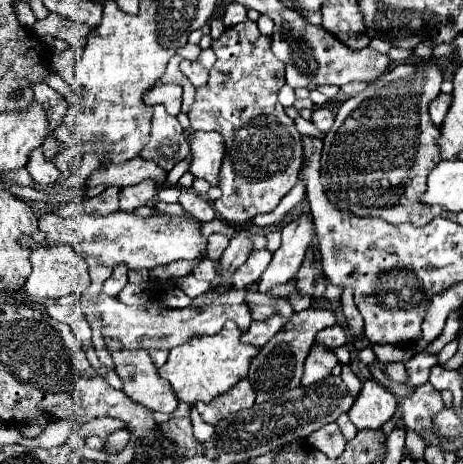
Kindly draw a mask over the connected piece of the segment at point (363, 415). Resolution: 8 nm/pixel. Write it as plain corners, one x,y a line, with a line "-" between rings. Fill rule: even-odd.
369,379
349,411
349,419
357,429
379,429
397,411
397,397

